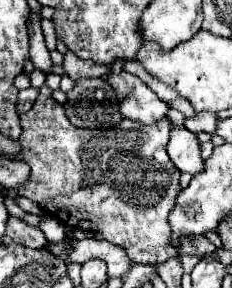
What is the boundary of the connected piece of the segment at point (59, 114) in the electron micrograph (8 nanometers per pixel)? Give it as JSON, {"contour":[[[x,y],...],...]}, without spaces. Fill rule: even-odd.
{"contour":[[[38,97],[34,107],[20,117],[20,127],[22,133],[18,137],[18,143],[22,143],[22,159],[16,161],[24,161],[26,165],[30,165],[30,179],[22,185],[22,189],[18,189],[18,195],[38,203],[46,213],[56,217],[60,223],[72,229],[100,233],[106,241],[122,247],[130,255],[130,259],[134,259],[134,263],[156,265],[164,263],[172,255],[204,255],[216,251],[216,247],[206,237],[186,241],[178,249],[170,245],[168,215],[174,209],[174,201],[182,191],[182,187],[180,187],[180,171],[174,167],[174,163],[166,153],[170,137],[168,117],[146,127],[130,119],[122,119],[108,131],[90,131],[74,127],[66,119],[64,107],[58,101],[50,97]]]}

